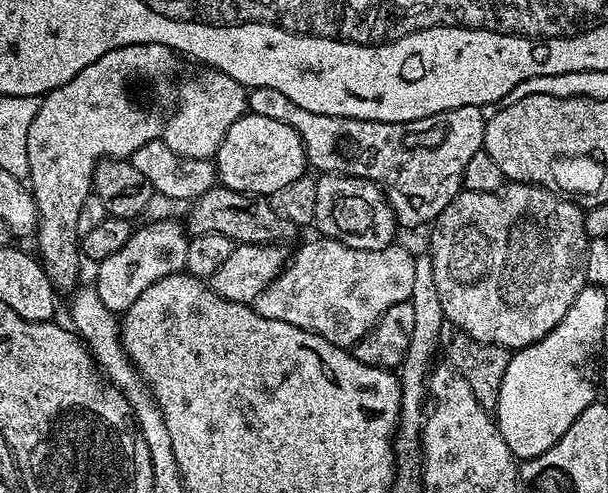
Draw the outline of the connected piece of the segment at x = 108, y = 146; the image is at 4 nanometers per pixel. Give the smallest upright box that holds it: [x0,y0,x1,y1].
[27,42,178,291]

